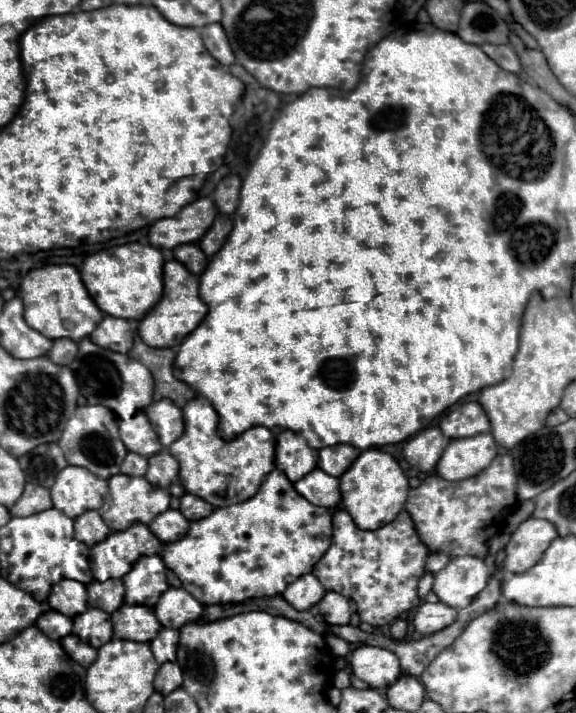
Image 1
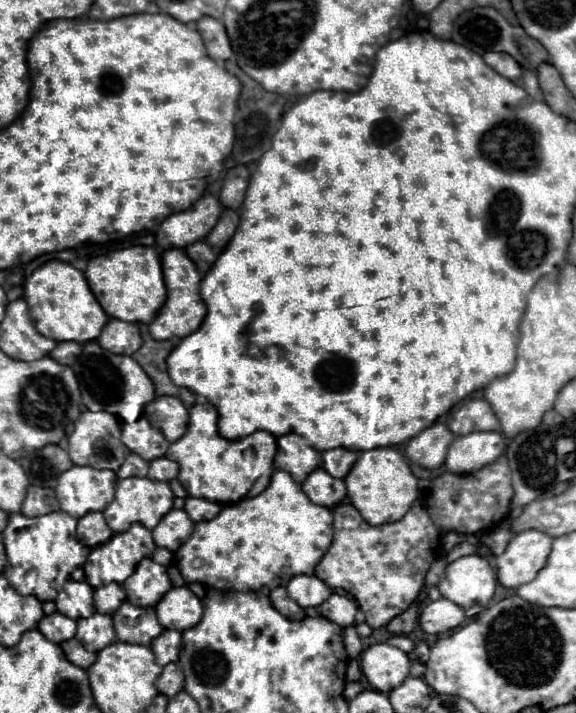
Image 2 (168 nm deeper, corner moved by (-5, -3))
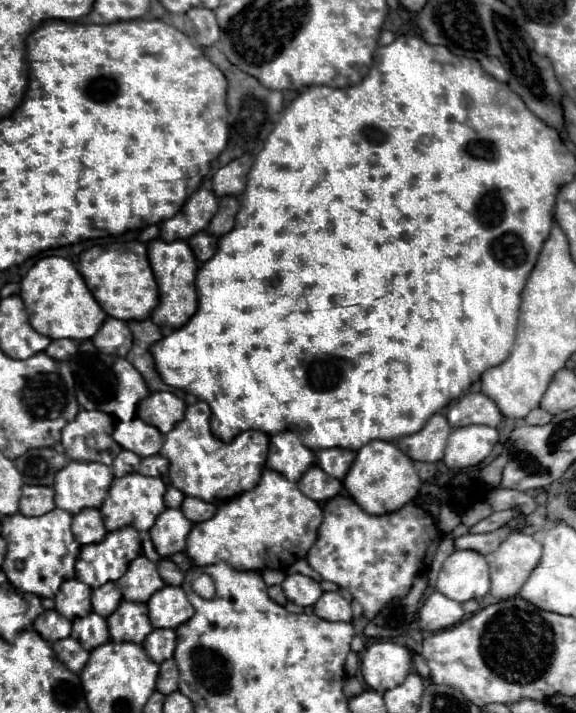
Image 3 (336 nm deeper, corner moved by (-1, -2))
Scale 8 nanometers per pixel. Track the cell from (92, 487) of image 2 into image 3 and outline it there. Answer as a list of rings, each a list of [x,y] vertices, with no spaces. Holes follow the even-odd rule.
[[[69,462],[59,474],[55,474],[55,504],[61,510],[67,510],[71,514],[81,512],[83,508],[99,508],[103,504],[103,498],[107,496],[109,484],[113,480],[111,468],[103,466],[99,462]]]

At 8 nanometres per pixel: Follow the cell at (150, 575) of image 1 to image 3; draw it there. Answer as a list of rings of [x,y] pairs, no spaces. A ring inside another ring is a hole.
[[[143,554],[131,562],[129,570],[119,578],[117,586],[121,588],[121,594],[129,602],[147,602],[155,590],[161,590],[165,582],[161,580],[157,566],[147,560]]]

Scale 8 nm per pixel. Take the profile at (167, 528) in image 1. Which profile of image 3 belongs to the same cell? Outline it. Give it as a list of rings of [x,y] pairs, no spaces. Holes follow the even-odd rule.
[[[167,508],[157,518],[153,528],[149,530],[149,536],[151,536],[155,550],[161,556],[171,556],[171,554],[183,552],[185,538],[191,532],[191,526],[193,526],[193,522],[187,522],[187,518],[183,518],[181,510]]]

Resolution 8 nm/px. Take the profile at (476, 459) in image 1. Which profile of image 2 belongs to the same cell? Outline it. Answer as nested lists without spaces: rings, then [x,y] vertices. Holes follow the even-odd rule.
[[[473,431],[459,435],[449,447],[445,469],[449,473],[475,473],[503,455],[507,447],[499,431]]]

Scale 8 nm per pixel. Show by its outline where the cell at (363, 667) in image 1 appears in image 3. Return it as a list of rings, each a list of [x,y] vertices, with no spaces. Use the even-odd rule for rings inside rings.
[[[373,642],[361,652],[361,674],[369,688],[383,694],[399,686],[411,672],[411,654],[395,642]]]

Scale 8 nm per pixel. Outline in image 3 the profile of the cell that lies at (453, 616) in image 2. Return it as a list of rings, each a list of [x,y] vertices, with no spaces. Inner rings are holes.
[[[433,592],[419,610],[419,628],[425,632],[445,630],[445,628],[461,622],[463,616],[465,616],[465,612],[459,602],[449,600],[441,592]]]

